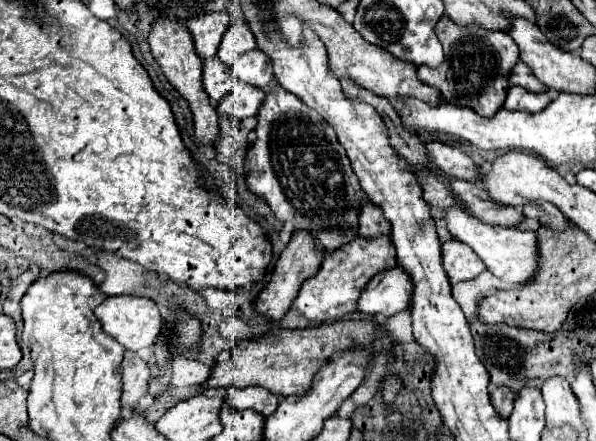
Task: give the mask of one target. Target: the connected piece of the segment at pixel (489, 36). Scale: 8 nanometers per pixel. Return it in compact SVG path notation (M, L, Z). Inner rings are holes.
M448 16L438 20L436 36L444 46L444 60L436 68L418 66L418 78L428 86L438 88L446 102L468 106L480 116L494 116L504 106L510 72L520 62L518 48L512 38L506 32L486 30L478 24L460 26Z

